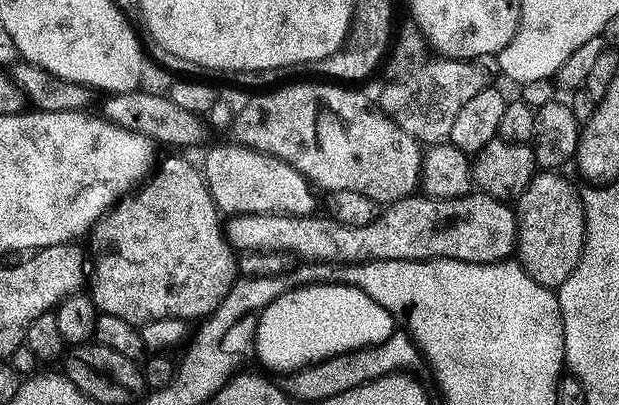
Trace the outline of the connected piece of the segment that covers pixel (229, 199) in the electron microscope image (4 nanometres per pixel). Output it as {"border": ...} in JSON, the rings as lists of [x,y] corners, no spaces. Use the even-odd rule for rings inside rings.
{"border":[[[236,142],[216,146],[204,158],[202,173],[212,201],[223,213],[312,214],[313,189],[288,163]],[[312,191],[312,192],[311,192]]]}

